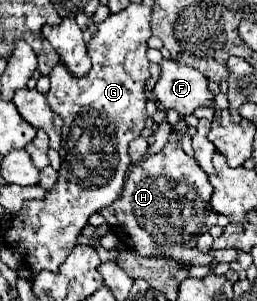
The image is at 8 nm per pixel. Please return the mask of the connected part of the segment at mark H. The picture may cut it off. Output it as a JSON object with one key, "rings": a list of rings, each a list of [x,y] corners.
{"rings":[[[171,140],[145,162],[133,162],[129,166],[119,200],[101,208],[99,214],[107,220],[121,244],[131,246],[139,256],[167,256],[183,264],[205,266],[211,262],[211,256],[199,254],[195,244],[199,234],[217,224],[217,214],[209,204],[211,194],[213,188],[207,174],[195,158],[187,156],[181,146]]]}

